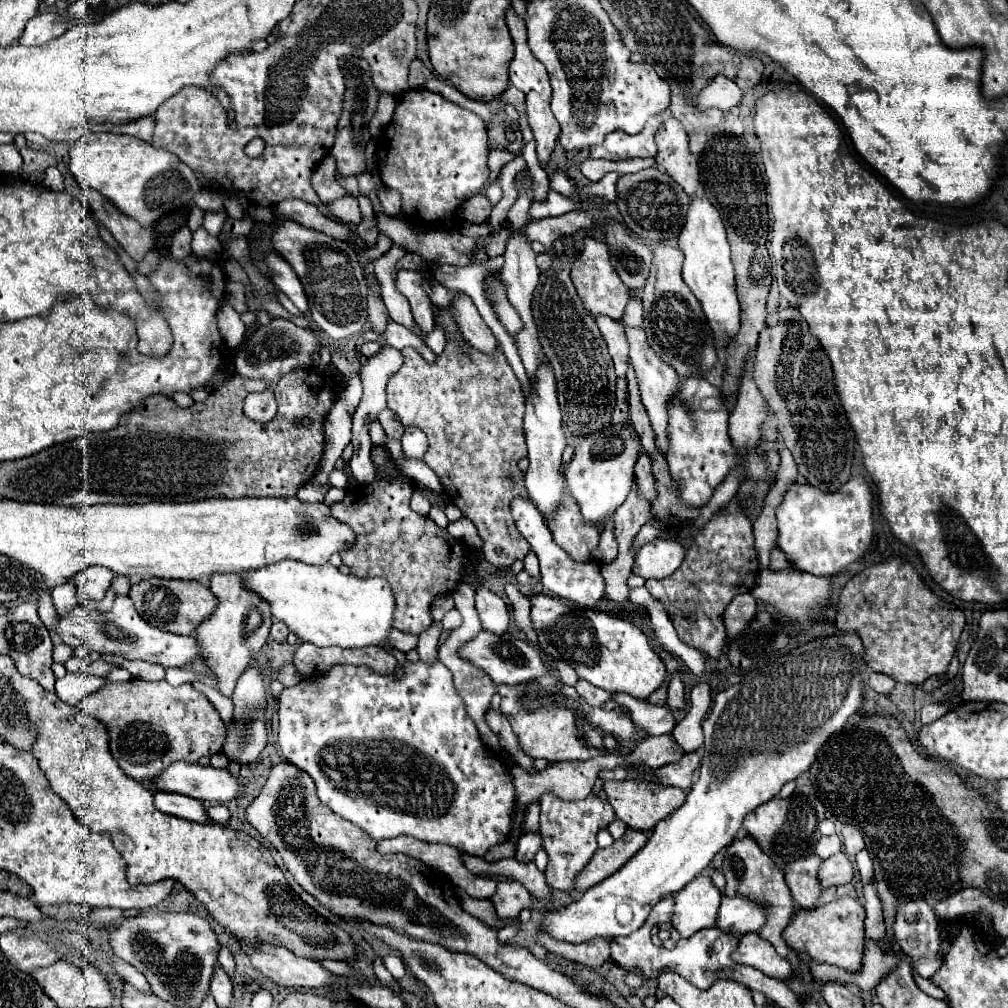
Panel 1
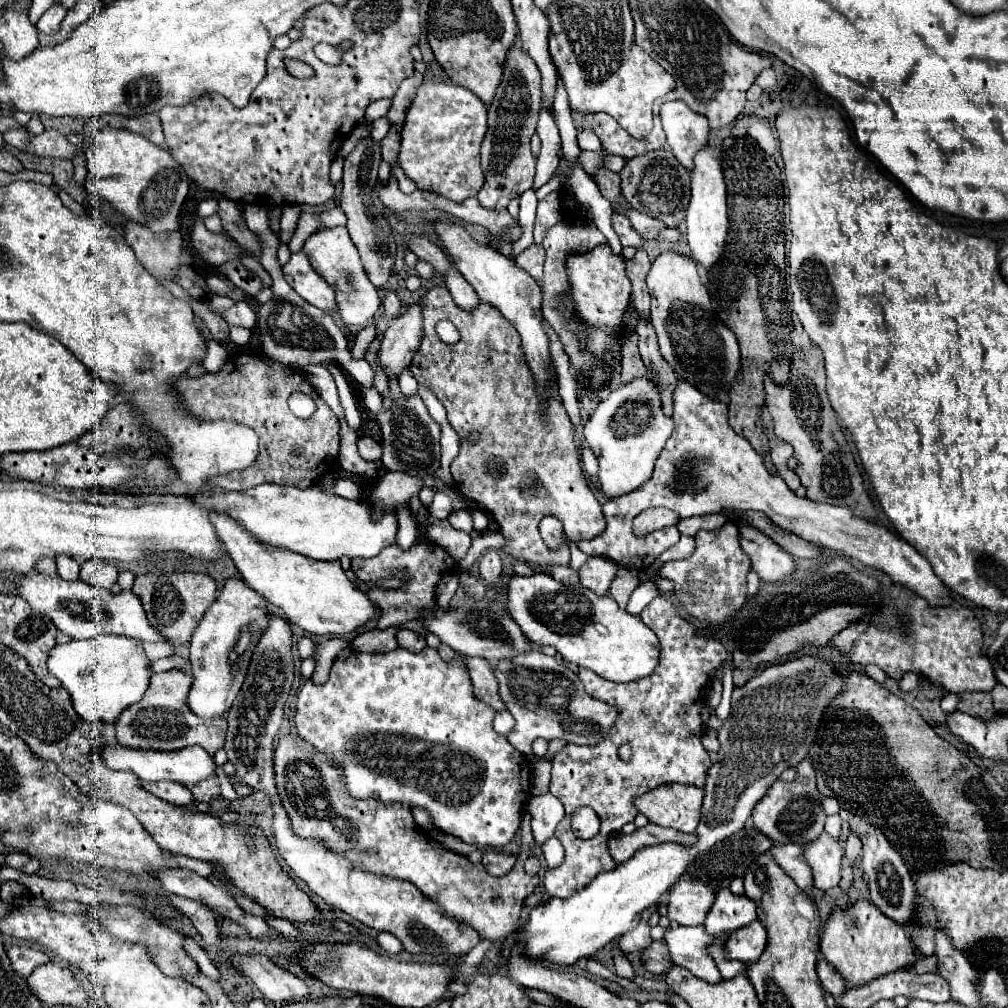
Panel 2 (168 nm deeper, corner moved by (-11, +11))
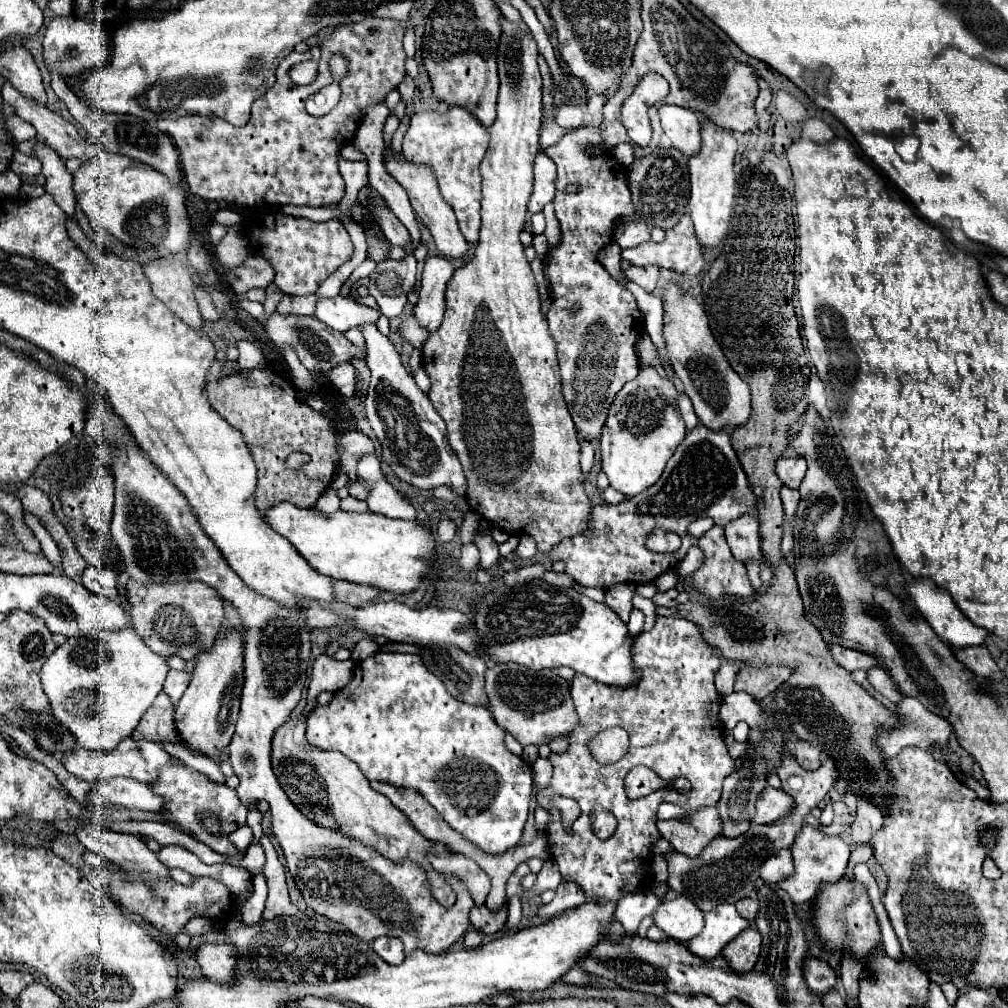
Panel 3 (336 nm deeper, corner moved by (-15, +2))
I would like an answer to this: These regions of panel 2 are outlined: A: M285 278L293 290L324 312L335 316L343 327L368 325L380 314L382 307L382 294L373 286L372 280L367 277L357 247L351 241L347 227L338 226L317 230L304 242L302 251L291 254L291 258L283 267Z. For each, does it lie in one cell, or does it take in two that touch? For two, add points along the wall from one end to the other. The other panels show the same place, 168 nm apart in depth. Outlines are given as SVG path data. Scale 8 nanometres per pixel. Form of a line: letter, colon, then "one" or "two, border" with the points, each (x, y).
A: two, border (302, 250), (311, 267), (332, 290), (334, 294), (334, 314)

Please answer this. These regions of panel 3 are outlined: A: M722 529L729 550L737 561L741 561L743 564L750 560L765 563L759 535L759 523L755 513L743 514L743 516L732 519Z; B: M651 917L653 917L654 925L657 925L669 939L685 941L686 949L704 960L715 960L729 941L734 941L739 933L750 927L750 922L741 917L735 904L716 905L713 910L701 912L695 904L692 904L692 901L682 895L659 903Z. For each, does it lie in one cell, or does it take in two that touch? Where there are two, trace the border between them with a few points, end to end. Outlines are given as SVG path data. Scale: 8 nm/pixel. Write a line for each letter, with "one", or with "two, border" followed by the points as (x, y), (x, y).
A: one
B: two, border (704, 912), (702, 928), (697, 935), (692, 936), (685, 942)

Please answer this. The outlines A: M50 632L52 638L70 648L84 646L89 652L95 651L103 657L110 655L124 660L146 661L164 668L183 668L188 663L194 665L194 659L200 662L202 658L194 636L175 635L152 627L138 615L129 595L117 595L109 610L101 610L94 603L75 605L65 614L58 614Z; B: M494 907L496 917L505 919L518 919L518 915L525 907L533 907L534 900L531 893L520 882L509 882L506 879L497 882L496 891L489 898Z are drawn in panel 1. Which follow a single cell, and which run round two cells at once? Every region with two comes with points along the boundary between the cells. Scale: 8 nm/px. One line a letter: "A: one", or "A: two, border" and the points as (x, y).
A: one
B: one

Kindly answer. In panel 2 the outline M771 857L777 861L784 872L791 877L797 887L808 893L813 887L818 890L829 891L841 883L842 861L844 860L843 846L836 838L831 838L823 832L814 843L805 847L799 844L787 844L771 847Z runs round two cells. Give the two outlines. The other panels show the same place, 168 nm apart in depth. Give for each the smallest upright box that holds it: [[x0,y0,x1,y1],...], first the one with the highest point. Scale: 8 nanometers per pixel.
[[803,832,843,891],[771,844,814,893]]

